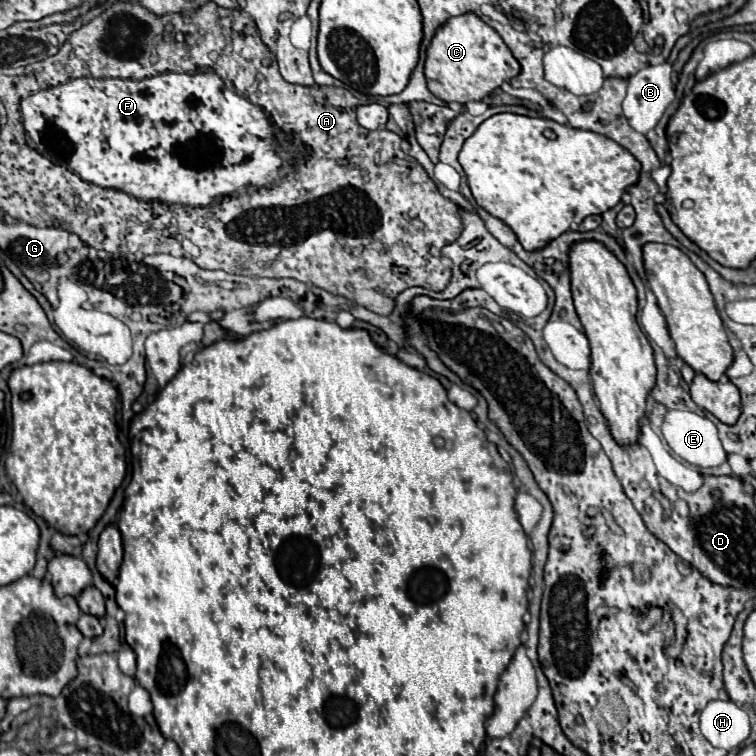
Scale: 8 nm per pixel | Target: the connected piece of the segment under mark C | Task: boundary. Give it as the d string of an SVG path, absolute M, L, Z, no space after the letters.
M462 14L450 18L436 30L428 46L424 74L428 80L428 90L436 98L446 104L458 102L464 106L472 100L484 100L498 90L502 82L516 78L520 74L520 64L494 28L484 24L476 14Z

